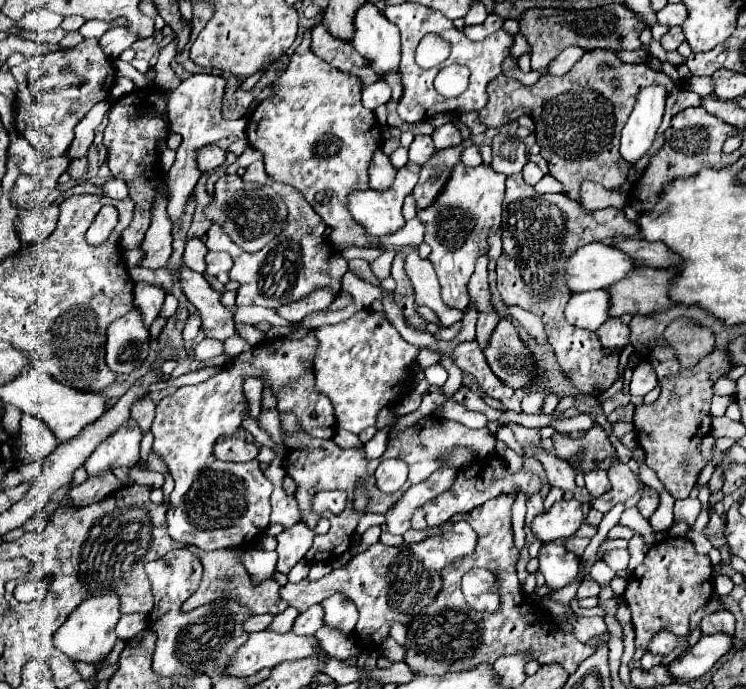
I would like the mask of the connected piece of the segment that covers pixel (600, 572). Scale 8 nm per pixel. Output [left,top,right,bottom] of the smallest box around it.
[589,560,616,588]

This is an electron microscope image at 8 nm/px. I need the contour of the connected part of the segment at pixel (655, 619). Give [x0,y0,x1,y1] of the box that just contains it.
[624,538,714,648]

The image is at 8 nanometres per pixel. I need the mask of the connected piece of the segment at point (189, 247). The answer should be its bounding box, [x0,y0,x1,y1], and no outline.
[184,238,208,274]

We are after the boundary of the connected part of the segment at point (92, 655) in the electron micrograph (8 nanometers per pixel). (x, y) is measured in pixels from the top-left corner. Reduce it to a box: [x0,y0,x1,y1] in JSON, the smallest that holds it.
[54,594,120,662]

